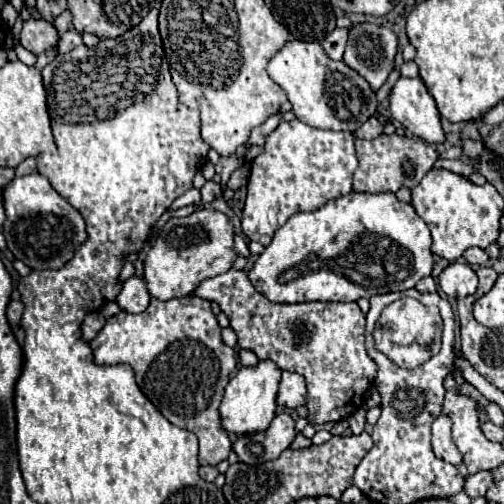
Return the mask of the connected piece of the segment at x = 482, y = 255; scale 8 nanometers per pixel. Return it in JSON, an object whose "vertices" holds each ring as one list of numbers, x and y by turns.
{"vertices":[[472,247,472,249,468,249,466,253,464,253,464,259,470,263,470,265,486,265,488,263,488,255,486,255,486,251,484,249,480,249,480,247]]}

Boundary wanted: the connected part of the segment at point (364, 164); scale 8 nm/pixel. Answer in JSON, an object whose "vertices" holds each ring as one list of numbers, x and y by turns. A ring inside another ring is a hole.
{"vertices":[[378,135,372,141,356,139,356,155,358,155,358,169,354,171,354,191,356,193,396,193,400,187,412,189,418,181,432,169,438,153,432,145,424,141,416,141,406,135]]}

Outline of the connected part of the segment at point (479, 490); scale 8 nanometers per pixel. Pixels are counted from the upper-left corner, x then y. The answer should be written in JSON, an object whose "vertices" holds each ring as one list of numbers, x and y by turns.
{"vertices":[[478,471,476,475,466,477,466,487,464,487,464,491,466,491,472,499,476,499,476,497,486,495,486,491,488,491,488,487,490,487,492,483,494,483,492,471]]}

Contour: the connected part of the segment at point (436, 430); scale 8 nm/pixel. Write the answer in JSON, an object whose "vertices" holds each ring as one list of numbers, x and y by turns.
{"vertices":[[442,413,440,417,434,419,434,423,432,423,432,449,438,459,458,465,458,463,462,463,462,453,458,451,458,447,452,441,450,427,452,427,452,421,448,415]]}

